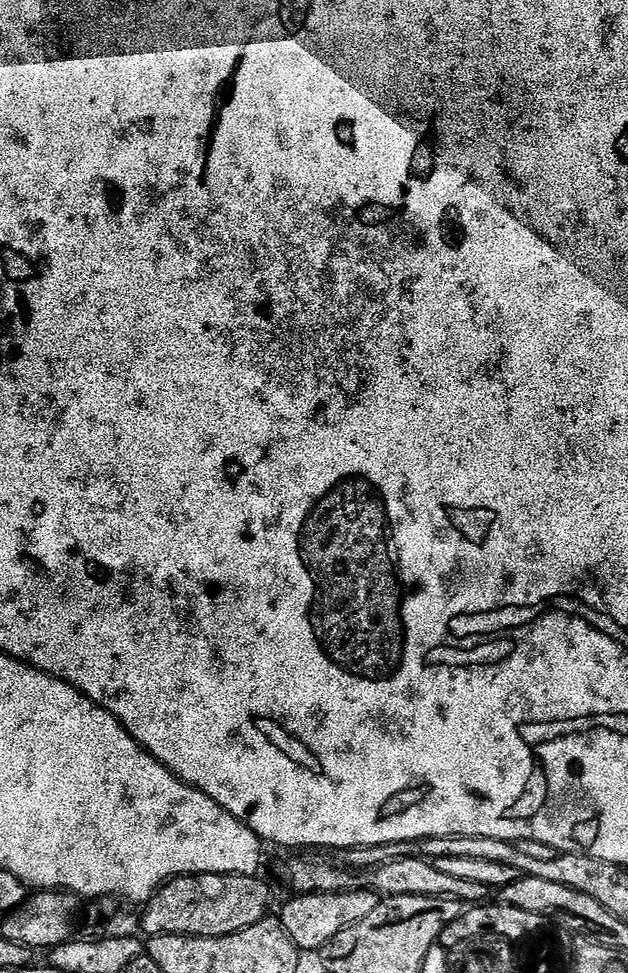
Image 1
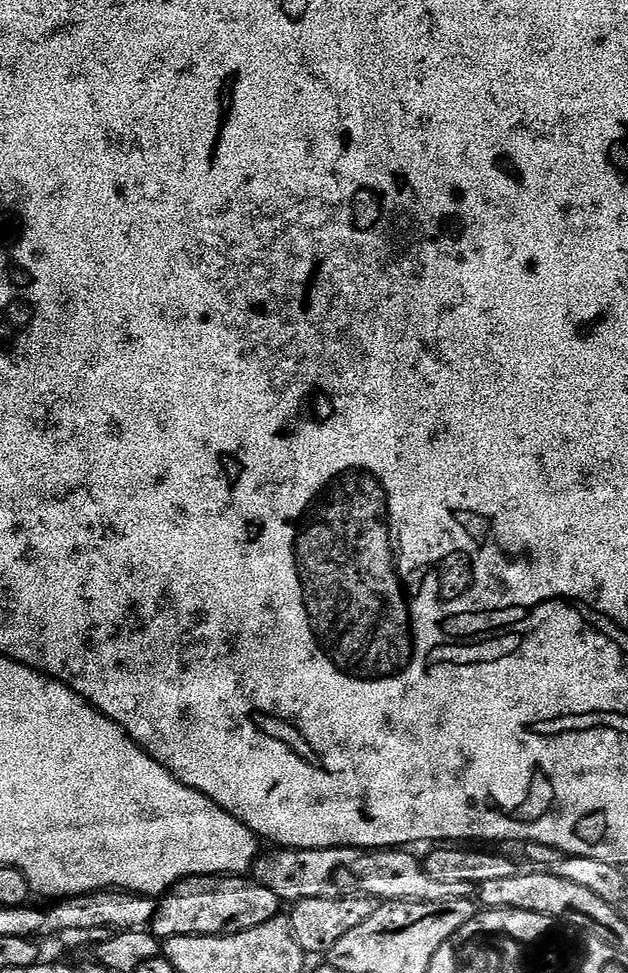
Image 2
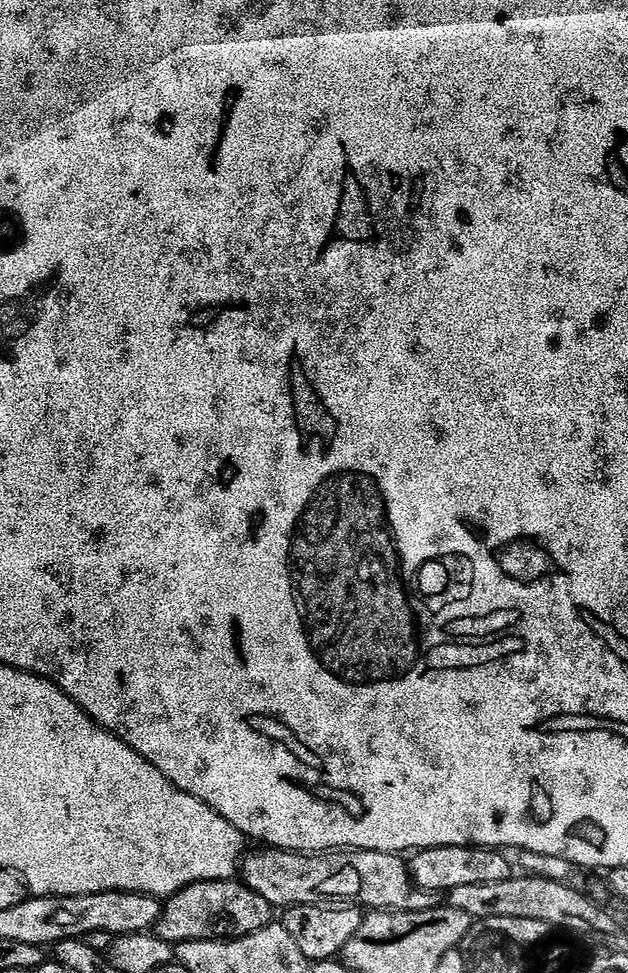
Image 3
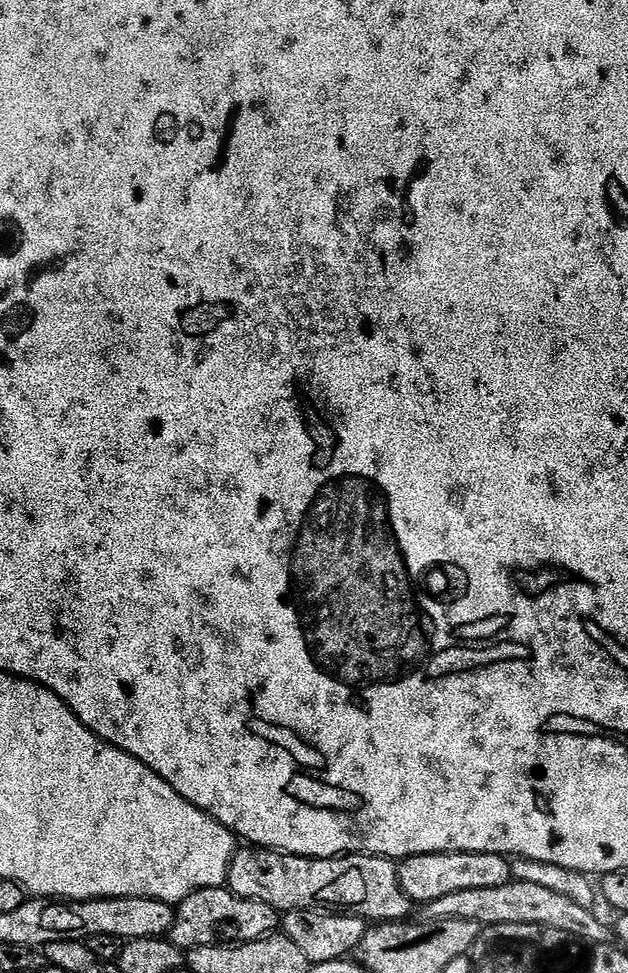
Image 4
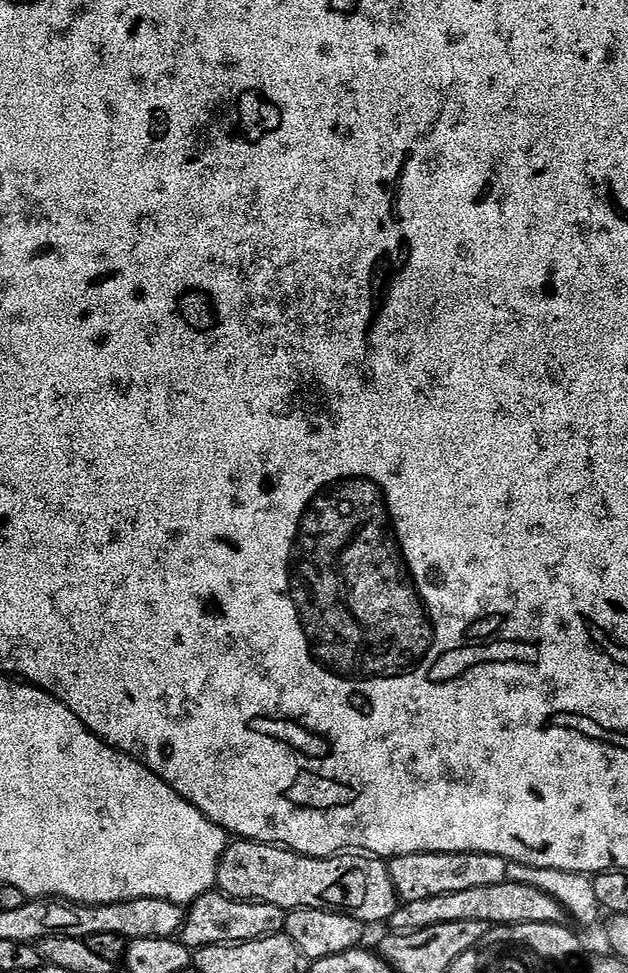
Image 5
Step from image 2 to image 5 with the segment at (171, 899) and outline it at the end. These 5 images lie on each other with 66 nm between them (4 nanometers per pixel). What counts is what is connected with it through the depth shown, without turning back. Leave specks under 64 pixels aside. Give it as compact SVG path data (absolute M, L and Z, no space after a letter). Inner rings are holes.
M213 890L187 905L184 925L180 928L178 938L193 950L211 944L239 944L241 940L258 940L262 936L283 933L285 915L285 909L273 904L236 900L219 890Z

